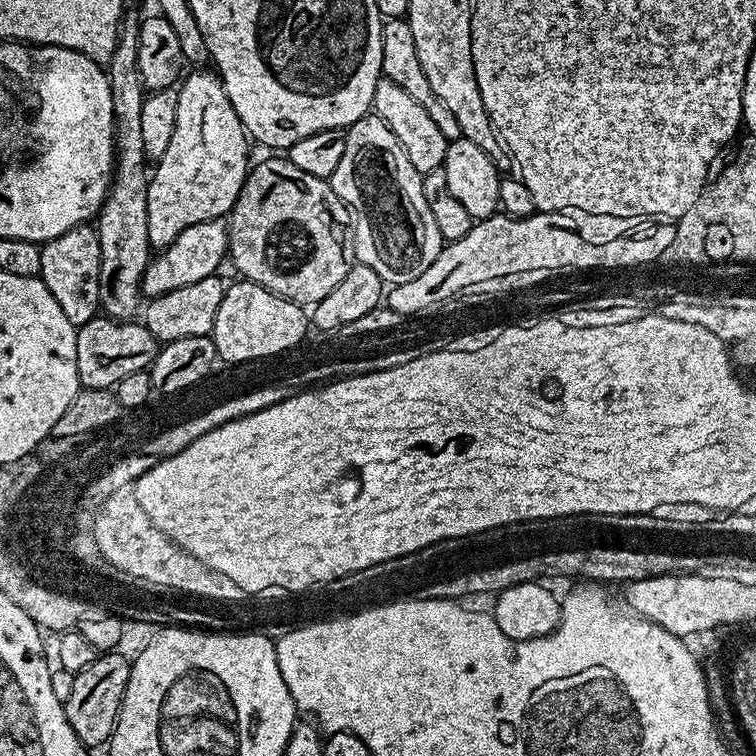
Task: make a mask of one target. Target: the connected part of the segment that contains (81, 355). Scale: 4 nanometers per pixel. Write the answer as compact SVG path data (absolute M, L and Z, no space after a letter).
M98 314L76 330L80 383L86 388L111 389L119 380L126 378L126 374L145 371L161 347L161 341L156 340L142 322L113 320L111 316Z

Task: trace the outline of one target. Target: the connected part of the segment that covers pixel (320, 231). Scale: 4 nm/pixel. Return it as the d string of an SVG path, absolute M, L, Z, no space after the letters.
M287 158L264 160L261 164L253 163L251 165L246 182L236 199L236 205L226 217L226 223L228 227L227 255L230 257L230 264L232 260L233 266L240 271L239 275L243 279L254 282L258 286L301 306L315 306L319 300L326 298L326 294L330 294L330 290L334 290L334 286L338 286L338 282L342 282L342 278L346 278L346 270L350 270L356 260L356 234L348 205L342 202L342 198L338 198L338 194L334 194L328 180L314 178L314 174L306 174L306 170L298 170L298 166L294 166Z

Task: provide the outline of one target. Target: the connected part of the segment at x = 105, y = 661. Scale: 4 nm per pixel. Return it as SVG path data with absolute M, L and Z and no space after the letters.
M113 650L100 655L86 670L75 673L73 689L68 701L64 702L64 713L78 738L85 746L107 745L116 729L116 719L126 694L126 682L130 678L132 660L123 656L123 651Z

